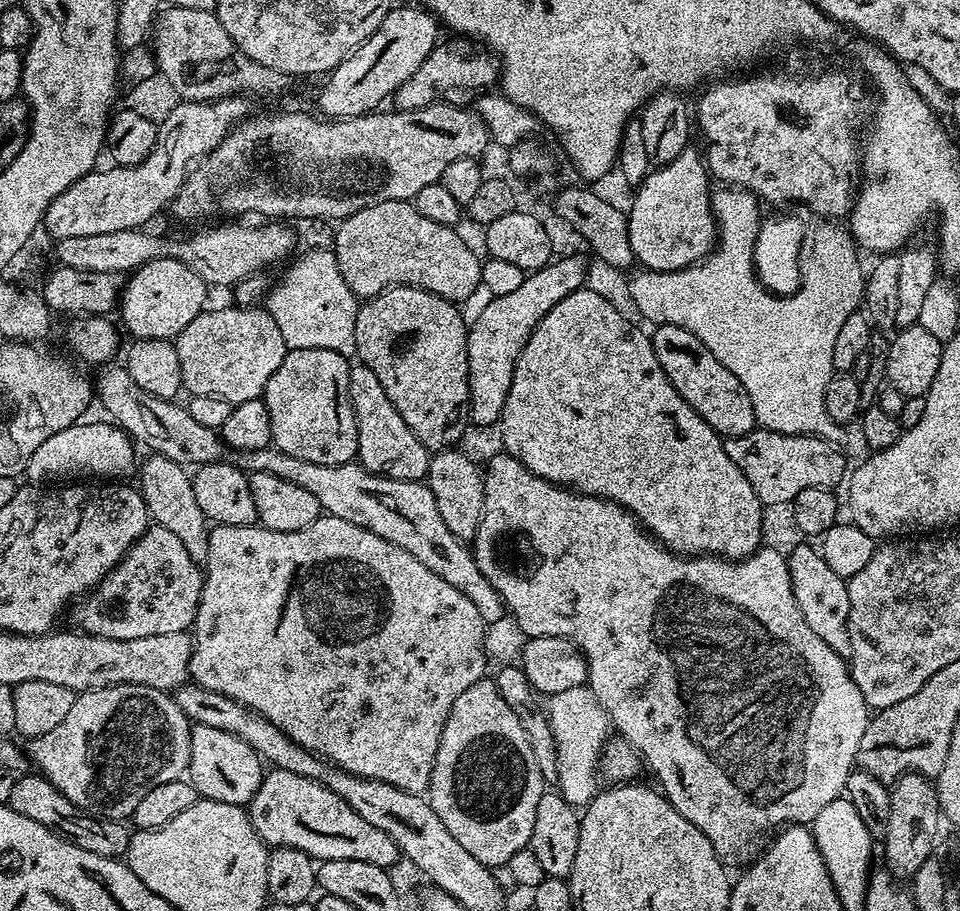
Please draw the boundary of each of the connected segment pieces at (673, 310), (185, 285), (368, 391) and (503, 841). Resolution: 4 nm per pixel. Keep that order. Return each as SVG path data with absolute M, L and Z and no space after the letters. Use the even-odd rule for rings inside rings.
M720 186L711 193L712 212L716 215L716 226L718 229L718 239L716 247L699 260L697 264L692 264L688 268L682 270L674 270L673 272L649 272L645 273L646 284L633 283L631 285L633 302L636 304L639 315L649 320L649 325L659 326L669 324L670 326L682 326L686 330L690 330L690 334L694 334L694 338L698 338L706 346L706 350L710 350L710 354L714 354L714 358L718 358L718 362L722 362L722 366L726 366L726 370L730 370L730 374L734 374L734 378L738 378L738 382L742 382L742 386L746 386L746 394L750 394L750 406L754 406L754 414L756 415L757 425L771 432L778 434L794 434L795 436L821 436L824 440L840 442L844 436L845 429L841 425L832 421L827 416L826 405L823 401L826 396L826 386L834 375L832 363L834 362L834 352L828 352L828 356L780 356L780 352L744 352L744 348L748 348L748 344L752 344L752 348L756 348L756 344L764 344L764 348L776 348L776 344L834 344L838 338L838 333L842 331L842 326L846 322L846 318L850 318L852 312L857 311L861 307L864 299L864 282L866 279L865 265L860 265L861 253L858 251L858 245L852 239L851 231L847 227L839 228L839 223L824 222L810 240L810 251L806 256L806 279L799 285L798 290L793 296L771 296L766 289L763 288L761 281L756 274L756 263L754 262L754 246L756 245L756 235L760 229L760 221L762 219L761 201L755 194L748 192L744 188L734 188L731 186Z
M151 260L127 277L118 301L118 313L120 312L125 326L128 327L129 337L137 340L172 340L182 330L186 330L190 322L194 322L198 313L205 311L204 299L208 296L207 291L209 292L209 289L204 279L184 261Z
M356 362L349 367L348 373L350 402L358 430L356 455L359 464L368 472L386 478L423 481L428 474L429 450L422 446L422 442L418 442L414 430L402 422L402 414L398 414L398 410L394 410L394 402L386 398L386 390L382 390L382 382L378 382L374 370Z
M485 678L464 690L454 700L454 706L447 716L426 793L428 803L446 830L489 869L505 867L518 850L531 843L535 811L545 790L546 782L531 753L529 738L518 721L516 709L503 701L495 681Z

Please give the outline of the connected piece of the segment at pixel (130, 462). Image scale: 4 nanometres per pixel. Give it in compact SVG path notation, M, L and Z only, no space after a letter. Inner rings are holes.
M111 423L71 424L66 430L58 430L58 434L50 434L34 454L30 454L30 462L26 469L31 483L36 486L52 486L57 482L72 482L77 478L124 478L128 471L135 469L137 445L123 428Z

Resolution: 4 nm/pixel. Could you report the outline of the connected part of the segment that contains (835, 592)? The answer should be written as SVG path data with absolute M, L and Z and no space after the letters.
M800 543L804 544L794 545L792 552L789 551L787 553L790 582L794 590L794 602L798 602L798 610L802 610L802 618L806 622L806 626L810 626L810 630L814 630L814 634L818 634L818 638L822 638L822 642L826 642L826 646L830 646L830 650L837 652L840 657L847 658L850 654L850 630L848 629L850 594L848 593L847 579L838 574L834 574L834 570L830 570L830 566L825 562L823 555L817 549L815 552L808 545L811 543Z

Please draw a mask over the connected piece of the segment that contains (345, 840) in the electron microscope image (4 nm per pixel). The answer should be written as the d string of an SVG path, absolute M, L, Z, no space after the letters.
M272 768L265 771L264 781L258 786L252 801L246 805L246 811L260 839L272 848L302 850L317 862L350 858L389 870L395 869L395 864L402 860L400 847L394 838L390 838L390 834L366 822L362 814L338 798L338 794L334 794L334 790L330 790L326 784L302 774L290 774L290 770Z

